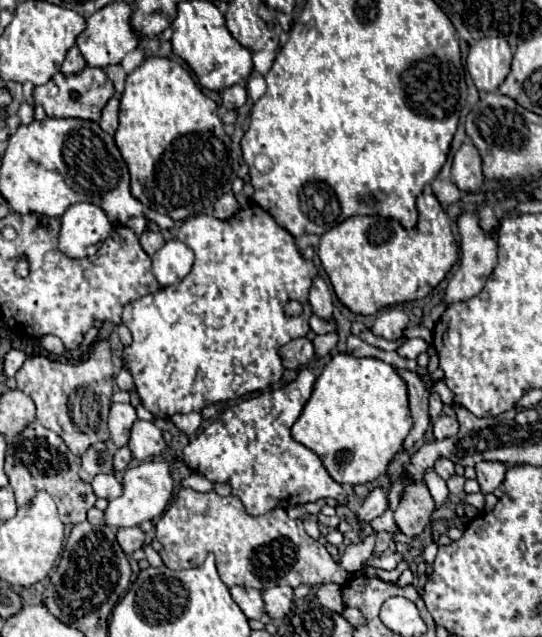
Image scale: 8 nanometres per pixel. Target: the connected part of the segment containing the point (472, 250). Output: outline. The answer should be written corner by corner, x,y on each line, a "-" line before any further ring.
464,211
458,217
458,231
460,231
460,249
462,249
462,259
460,265
456,269
456,273
452,275
448,287
446,287
446,295
444,301
456,303
456,301
464,301
468,297
474,297
476,293
480,293
480,289
484,287
484,281
488,279
488,275
494,271
496,263
498,263
498,243
496,243
496,229
492,233
486,233
480,227
480,219
476,215
476,211

